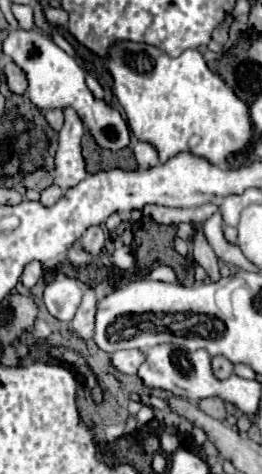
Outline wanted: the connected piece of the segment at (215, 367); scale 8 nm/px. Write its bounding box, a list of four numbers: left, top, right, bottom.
[212,357,234,379]

